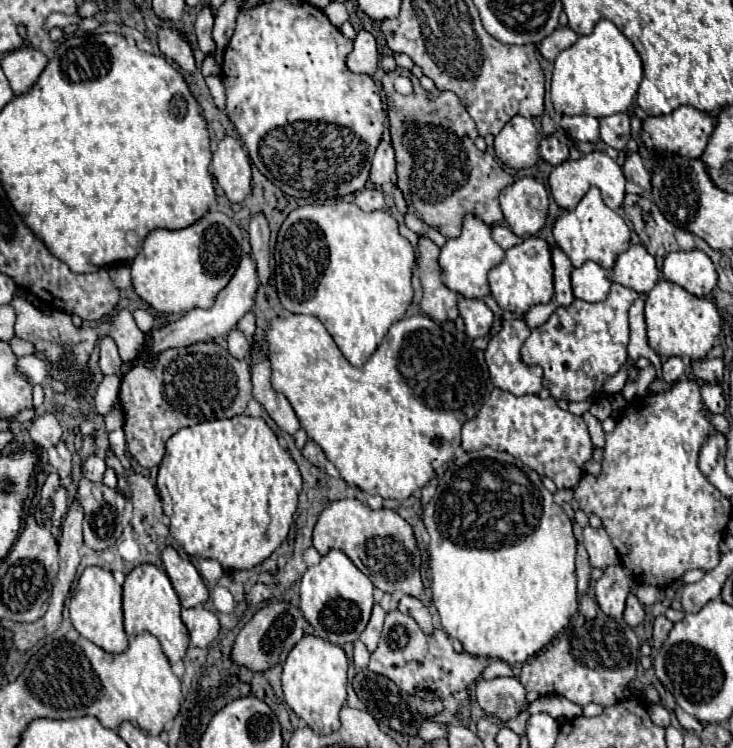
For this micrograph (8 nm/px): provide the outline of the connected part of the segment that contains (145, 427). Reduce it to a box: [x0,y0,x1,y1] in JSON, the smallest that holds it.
[120,341,252,467]

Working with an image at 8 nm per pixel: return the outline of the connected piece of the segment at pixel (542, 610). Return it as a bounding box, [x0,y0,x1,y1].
[424,447,578,665]

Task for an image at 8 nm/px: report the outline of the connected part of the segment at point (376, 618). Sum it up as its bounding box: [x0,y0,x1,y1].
[360,603,384,653]

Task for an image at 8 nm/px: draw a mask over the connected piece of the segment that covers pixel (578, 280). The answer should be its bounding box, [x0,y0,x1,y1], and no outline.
[572,261,612,303]

